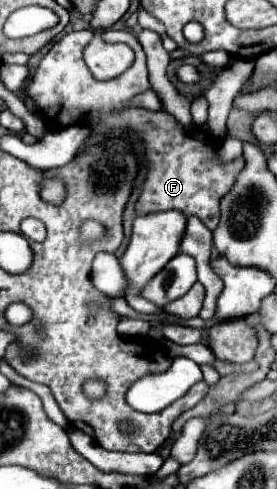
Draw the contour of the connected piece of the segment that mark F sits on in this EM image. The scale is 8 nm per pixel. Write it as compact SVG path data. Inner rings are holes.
M108 29L102 33L102 39L106 43L126 43L132 51L134 51L134 63L118 77L108 79L108 81L98 81L90 69L86 67L84 59L82 59L82 49L90 43L92 39L92 31L76 31L76 33L68 33L66 37L62 37L60 41L56 41L52 45L52 49L44 55L44 59L40 61L40 65L36 67L34 77L28 81L28 85L24 87L24 95L28 95L34 101L34 107L42 113L48 129L62 129L74 123L81 123L90 113L98 113L98 125L90 127L89 139L102 138L111 132L124 131L131 135L130 138L136 148L140 148L140 141L143 147L143 155L146 160L146 181L142 185L142 193L138 197L136 203L136 213L138 215L146 215L146 213L158 213L158 211L170 211L176 209L180 213L184 213L186 217L190 215L198 215L200 221L208 227L208 229L216 229L218 221L220 221L220 199L234 187L234 181L238 177L238 173L244 169L244 157L238 157L234 161L224 163L220 159L218 153L218 143L216 141L208 141L208 139L198 139L192 135L192 131L184 129L174 115L166 113L166 111L148 111L148 109L140 109L140 107L130 107L128 101L150 89L148 83L148 69L146 69L146 55L142 45L138 43L136 35L128 33L128 31L116 31L116 29Z

